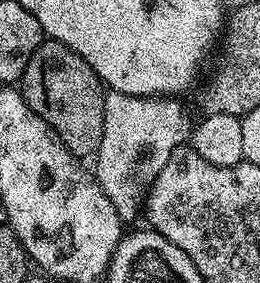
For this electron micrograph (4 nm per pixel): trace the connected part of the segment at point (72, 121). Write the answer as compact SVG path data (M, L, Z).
M44 39L33 58L29 58L29 66L25 66L21 91L29 107L53 126L57 138L61 138L70 152L80 158L94 157L98 153L103 137L105 86L81 54L61 42Z

